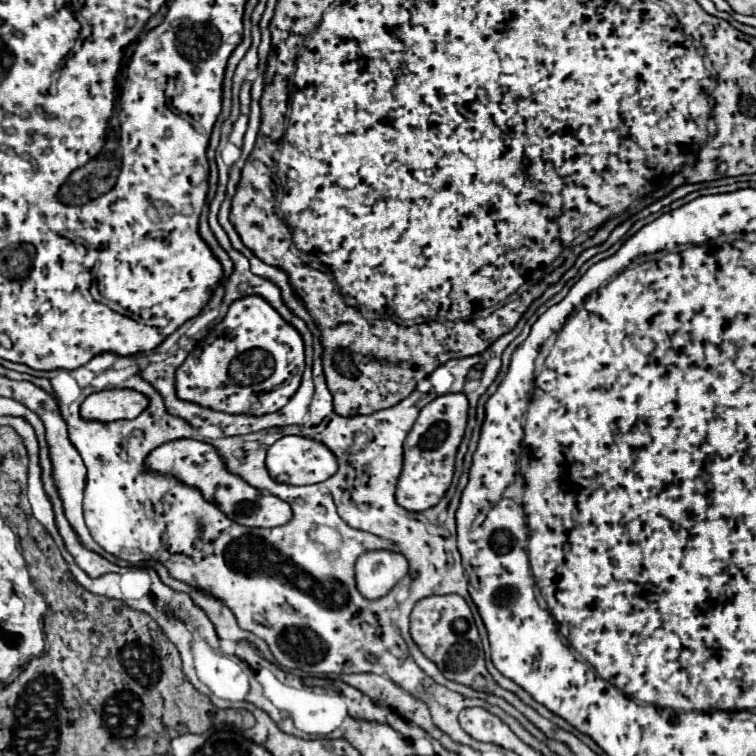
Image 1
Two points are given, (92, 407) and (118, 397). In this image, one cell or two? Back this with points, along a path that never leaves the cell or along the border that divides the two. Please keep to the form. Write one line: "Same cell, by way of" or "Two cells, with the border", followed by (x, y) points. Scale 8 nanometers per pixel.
Same cell, by way of (105, 395)

